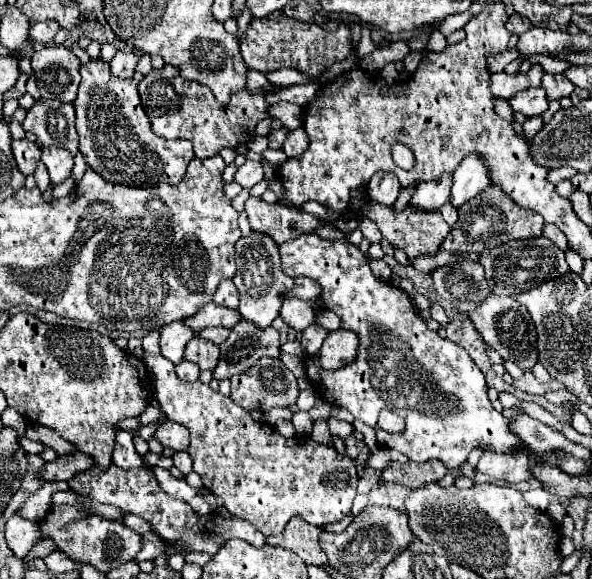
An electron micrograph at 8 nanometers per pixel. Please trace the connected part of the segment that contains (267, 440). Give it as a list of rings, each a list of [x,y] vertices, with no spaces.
[[[144,353],[142,359],[154,371],[156,377],[154,393],[162,411],[172,421],[188,427],[190,431],[188,453],[194,461],[194,471],[200,475],[204,485],[206,481],[212,483],[212,487],[206,489],[214,493],[234,517],[250,521],[260,533],[270,537],[280,535],[292,515],[298,515],[312,525],[336,523],[344,515],[348,515],[352,501],[356,497],[356,483],[358,483],[356,465],[348,455],[340,455],[332,445],[316,443],[306,435],[294,435],[290,439],[282,437],[274,425],[254,421],[242,407],[234,405],[230,397],[212,391],[208,385],[200,381],[188,383],[178,379],[178,375],[174,373],[174,363],[162,359],[162,355]]]

